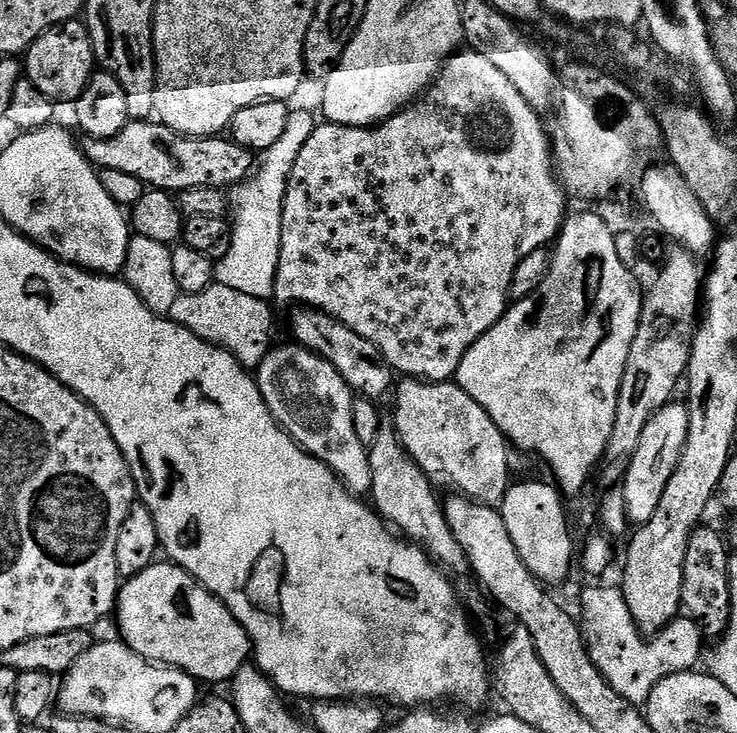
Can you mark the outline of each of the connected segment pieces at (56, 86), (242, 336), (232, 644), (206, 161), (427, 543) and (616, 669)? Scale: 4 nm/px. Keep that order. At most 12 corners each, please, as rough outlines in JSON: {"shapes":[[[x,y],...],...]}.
{"shapes":[[[87,23],[46,29],[22,60],[27,80],[71,105],[97,64]],[[215,282],[167,319],[255,370],[274,347],[267,299]],[[185,568],[127,577],[120,640],[197,682],[253,655],[238,618]],[[129,120],[83,141],[97,169],[152,190],[231,190],[254,156],[231,138]],[[391,419],[368,448],[370,504],[433,564],[467,577],[466,550]],[[619,587],[585,590],[590,658],[622,698],[647,705],[706,652],[688,614],[641,634]]]}

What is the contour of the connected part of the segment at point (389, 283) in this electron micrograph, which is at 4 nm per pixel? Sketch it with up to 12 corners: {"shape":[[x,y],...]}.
{"shape":[[482,54],[317,123],[274,300],[451,381],[566,219]]}

